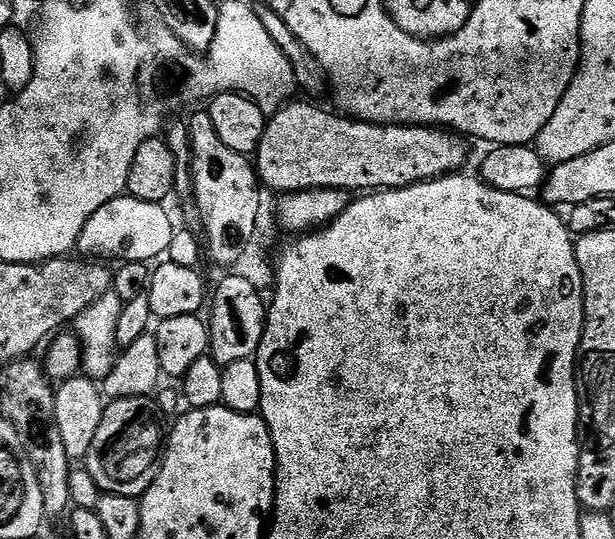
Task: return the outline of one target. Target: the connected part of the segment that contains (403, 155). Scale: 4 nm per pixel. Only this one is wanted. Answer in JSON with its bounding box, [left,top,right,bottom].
[256,101,466,193]

